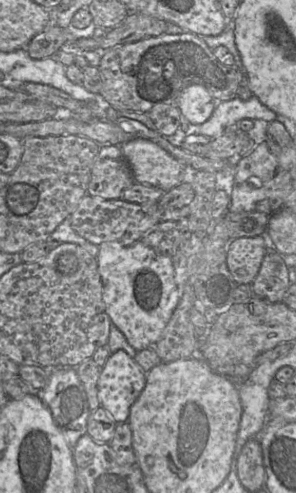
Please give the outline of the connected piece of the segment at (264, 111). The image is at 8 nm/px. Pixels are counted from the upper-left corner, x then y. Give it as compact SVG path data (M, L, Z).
M255 95L248 100L236 97L229 101L217 102L213 114L203 124L193 125L180 113L180 123L187 125L188 129L185 135L200 134L211 139L221 136L227 126L237 124L242 119L251 119L256 123L269 123L277 119L277 114Z

